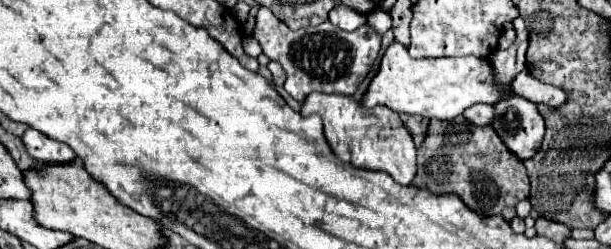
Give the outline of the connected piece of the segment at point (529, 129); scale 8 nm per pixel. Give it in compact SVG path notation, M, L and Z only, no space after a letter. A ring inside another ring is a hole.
M512 96L510 100L496 104L494 110L496 118L492 128L498 132L506 148L522 162L532 158L540 150L546 130L538 106L522 96Z

